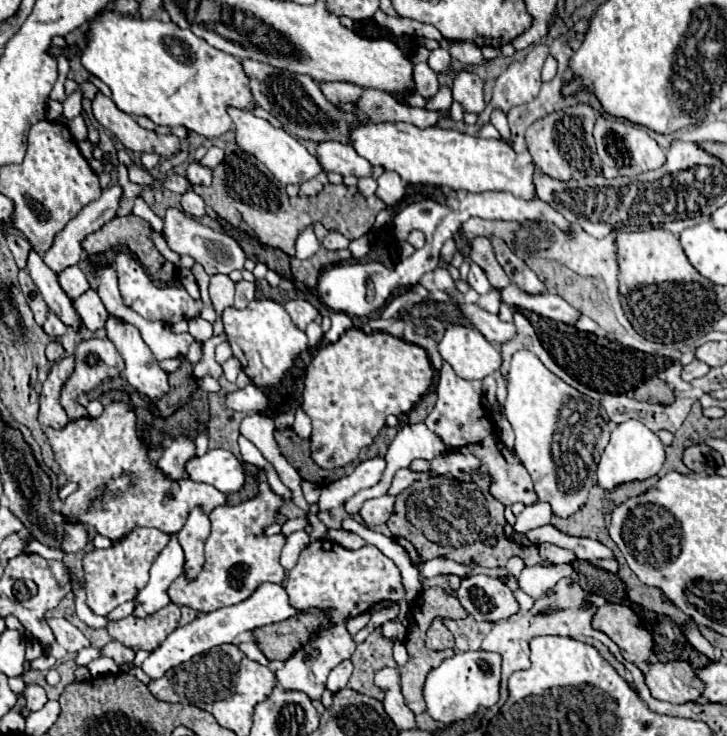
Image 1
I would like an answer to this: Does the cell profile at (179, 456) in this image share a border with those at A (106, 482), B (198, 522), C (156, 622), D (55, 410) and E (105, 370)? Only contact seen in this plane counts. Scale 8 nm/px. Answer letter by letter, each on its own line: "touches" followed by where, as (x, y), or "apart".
A: touches (166, 476)
B: apart
C: apart
D: apart
E: apart

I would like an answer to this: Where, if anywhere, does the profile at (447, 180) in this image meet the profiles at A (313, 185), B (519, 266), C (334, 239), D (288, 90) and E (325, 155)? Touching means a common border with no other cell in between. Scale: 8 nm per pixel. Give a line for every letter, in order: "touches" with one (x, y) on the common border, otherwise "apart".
A: apart
B: apart
C: apart
D: touches (349, 135)
E: touches (361, 155)

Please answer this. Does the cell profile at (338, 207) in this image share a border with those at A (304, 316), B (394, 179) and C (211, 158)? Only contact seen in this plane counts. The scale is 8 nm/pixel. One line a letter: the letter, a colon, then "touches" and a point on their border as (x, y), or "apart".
A: apart
B: touches (381, 200)
C: touches (221, 161)

